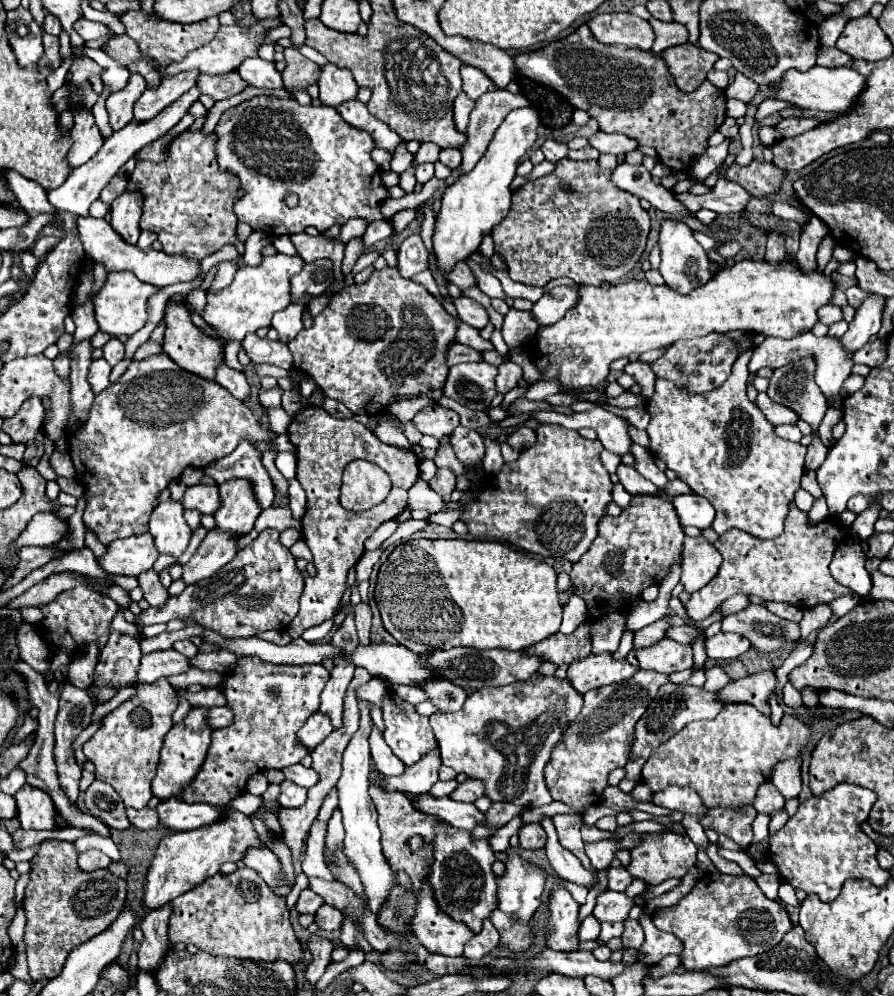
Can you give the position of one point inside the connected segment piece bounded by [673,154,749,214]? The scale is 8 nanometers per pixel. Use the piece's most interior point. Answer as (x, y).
(727, 197)

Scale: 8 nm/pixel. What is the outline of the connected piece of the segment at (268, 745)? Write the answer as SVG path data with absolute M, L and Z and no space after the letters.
M241 658L233 672L225 676L227 708L233 710L233 724L217 728L197 778L183 792L187 804L206 803L226 806L241 790L246 789L247 778L261 770L285 768L301 762L309 750L297 740L299 728L317 712L321 692L329 680L329 670L323 664L303 666L277 666L257 658Z

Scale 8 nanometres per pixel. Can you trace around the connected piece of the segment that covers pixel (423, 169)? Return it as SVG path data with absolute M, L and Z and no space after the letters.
M425 162L425 164L415 164L415 178L419 184L425 184L427 180L433 178L433 164L431 162Z

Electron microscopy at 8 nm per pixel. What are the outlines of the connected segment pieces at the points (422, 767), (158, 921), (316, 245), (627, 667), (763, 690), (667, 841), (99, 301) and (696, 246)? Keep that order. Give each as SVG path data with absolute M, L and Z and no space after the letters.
M433 748L433 752L427 752L417 764L409 766L403 776L393 776L387 778L387 792L411 792L415 796L429 792L431 786L439 780L437 772L441 766L439 758L439 748Z
M169 904L149 912L143 922L141 930L145 934L145 940L141 942L137 954L139 954L139 968L145 972L153 972L157 964L161 964L165 952L167 952L167 926L171 918Z
M305 232L301 234L293 234L291 242L297 248L297 254L305 260L305 262L313 262L319 258L329 258L333 260L333 273L335 281L331 287L331 294L343 290L343 275L341 272L341 260L343 260L343 248L345 244L341 244L341 240L325 236L325 234L317 234L317 236L309 236Z
M603 652L601 656L587 656L585 660L575 660L567 670L567 678L577 692L585 694L587 690L605 684L629 680L629 676L633 676L637 670L639 668L633 668L627 658L615 660L611 652Z
M769 670L769 672L751 674L747 678L727 684L725 688L719 690L719 696L725 702L749 702L761 712L769 714L767 698L773 692L773 688L775 688L775 674L773 670Z
M663 832L663 834L641 834L641 842L629 850L631 864L627 872L633 878L645 880L647 884L661 884L667 878L683 878L691 866L696 865L697 847L686 834Z
M113 272L107 276L103 282L101 290L93 296L93 306L95 306L95 320L99 324L101 332L107 332L111 336L131 336L137 330L143 328L147 322L147 298L155 294L157 288L151 284L145 284L137 280L131 272Z
M663 220L661 222L661 232L659 232L659 248L661 248L661 266L659 272L665 278L665 284L687 294L693 288L705 284L711 278L709 272L709 260L701 244L693 238L693 230L681 222L681 220Z

